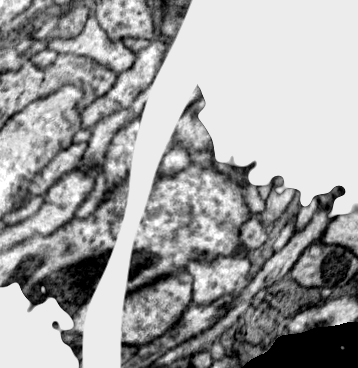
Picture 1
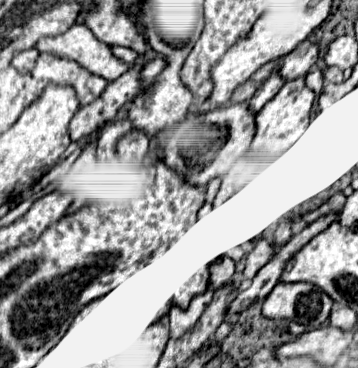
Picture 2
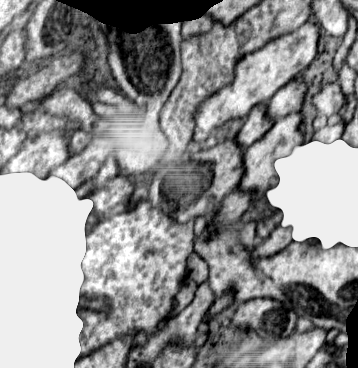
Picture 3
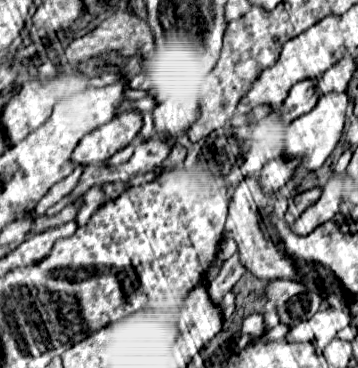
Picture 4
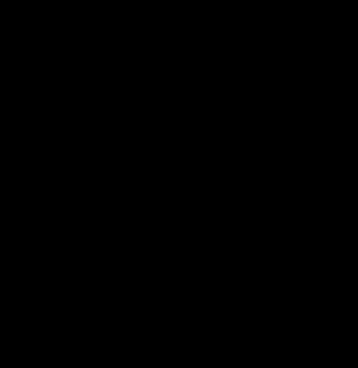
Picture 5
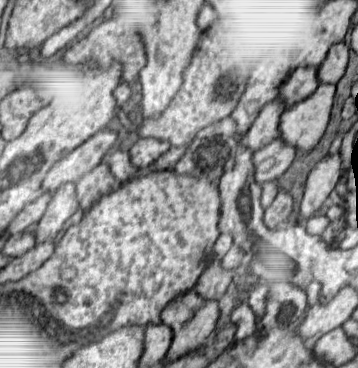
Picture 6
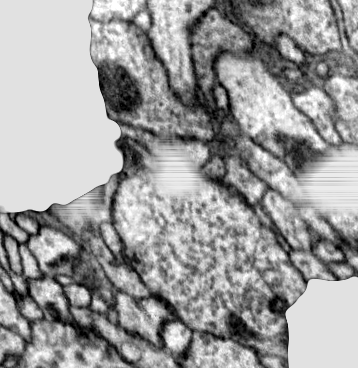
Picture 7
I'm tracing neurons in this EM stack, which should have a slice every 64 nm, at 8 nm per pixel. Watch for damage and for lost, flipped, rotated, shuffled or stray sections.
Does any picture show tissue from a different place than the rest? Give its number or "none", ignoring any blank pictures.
none

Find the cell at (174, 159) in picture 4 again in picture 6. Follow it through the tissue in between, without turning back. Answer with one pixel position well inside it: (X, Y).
(168, 161)

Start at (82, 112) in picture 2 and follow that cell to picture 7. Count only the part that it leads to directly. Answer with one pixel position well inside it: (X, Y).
(269, 168)

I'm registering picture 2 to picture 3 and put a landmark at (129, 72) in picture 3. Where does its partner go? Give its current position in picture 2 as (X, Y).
(149, 23)

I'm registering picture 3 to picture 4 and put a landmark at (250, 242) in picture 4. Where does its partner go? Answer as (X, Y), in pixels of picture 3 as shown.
(223, 265)

